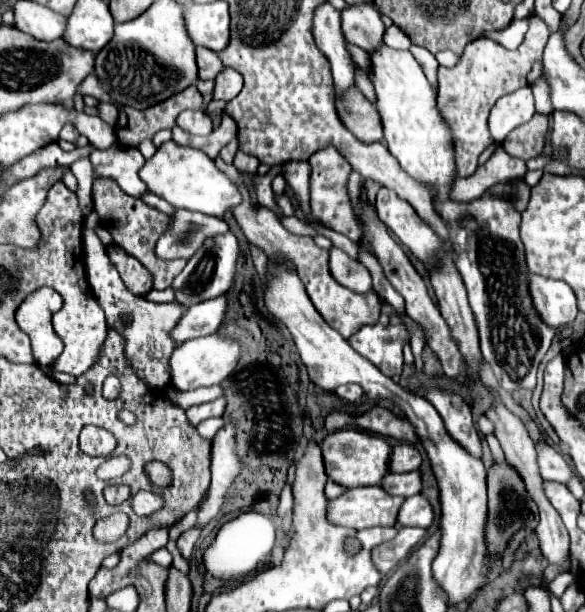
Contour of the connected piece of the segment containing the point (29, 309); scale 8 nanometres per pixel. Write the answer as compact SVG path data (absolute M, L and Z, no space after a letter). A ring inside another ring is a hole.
M39 288L17 308L17 326L29 336L33 357L38 365L50 366L64 345L51 326L51 316L61 310L63 300L53 288Z

